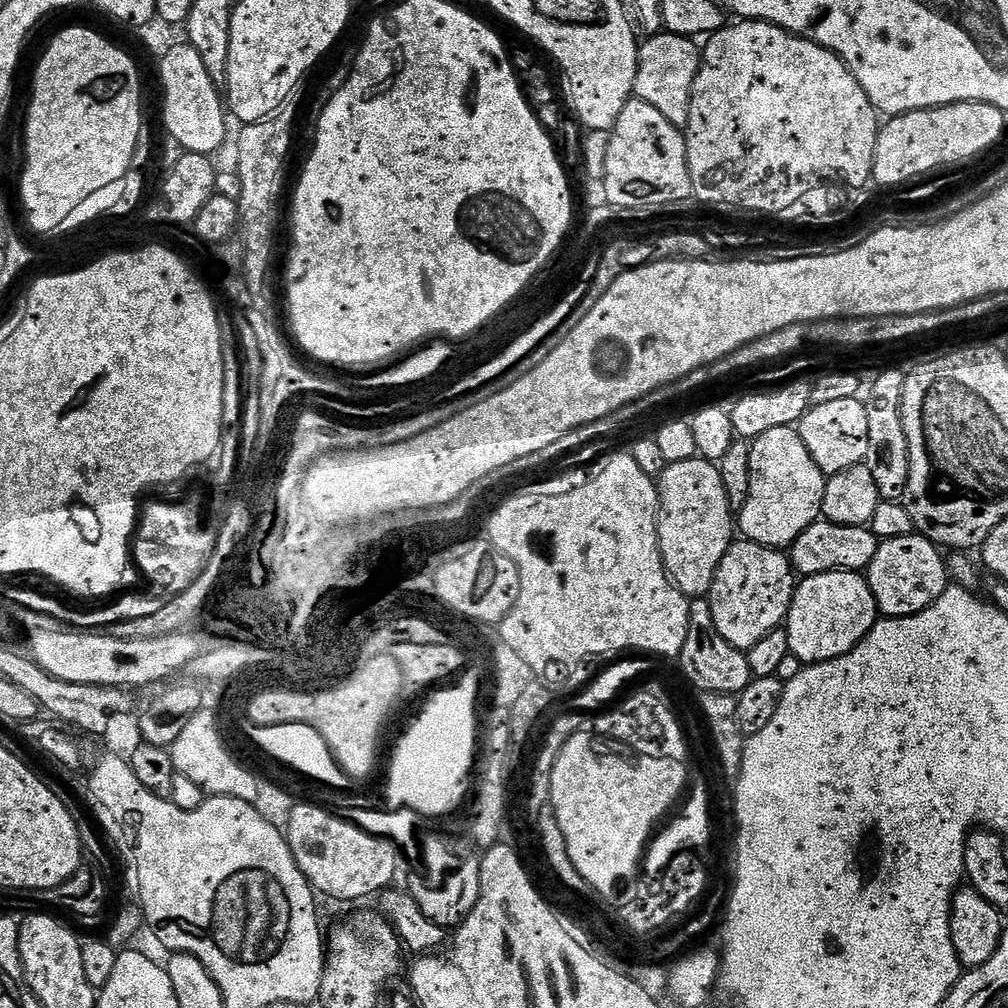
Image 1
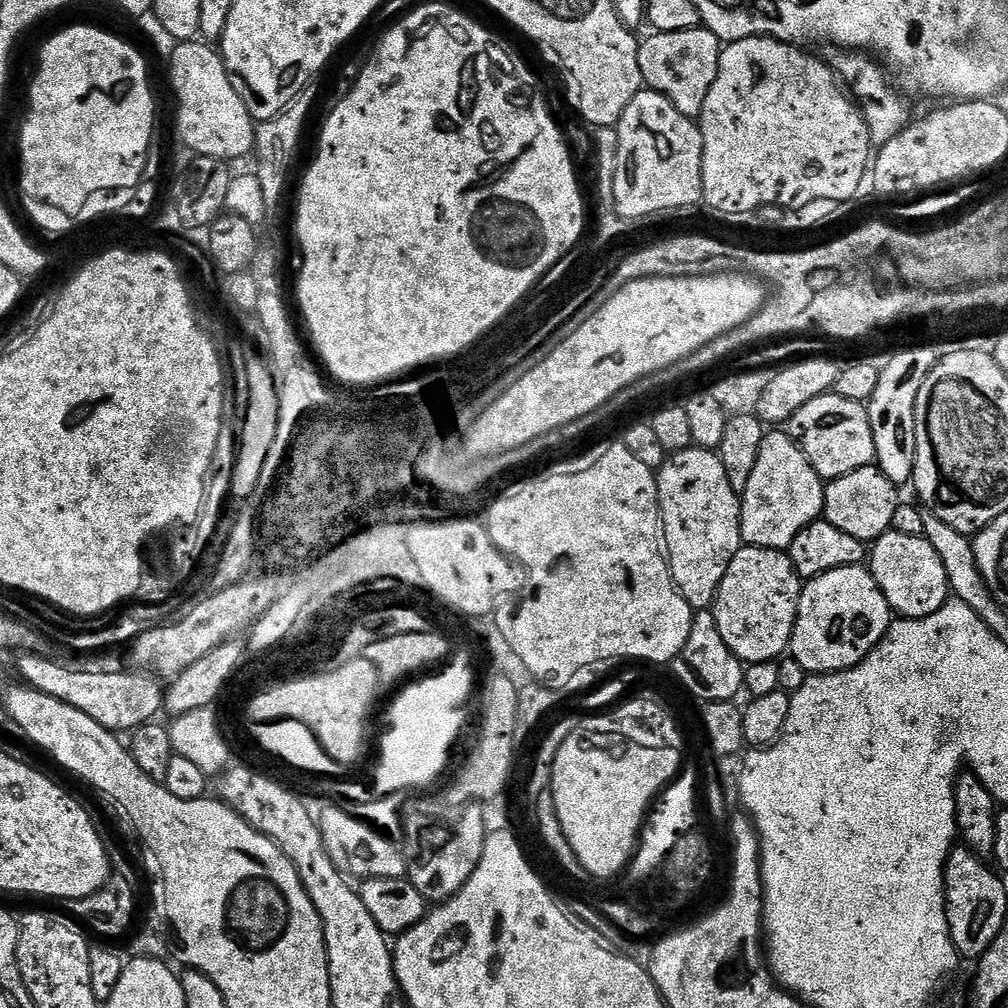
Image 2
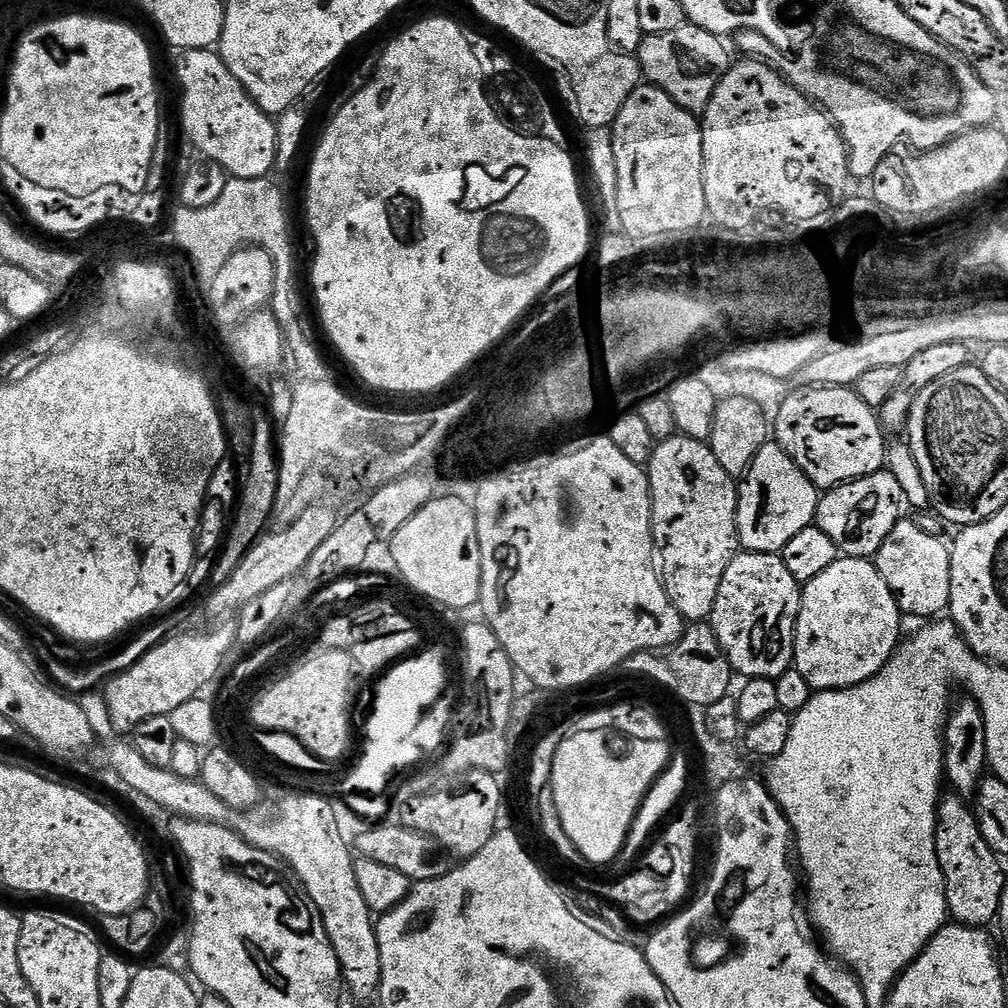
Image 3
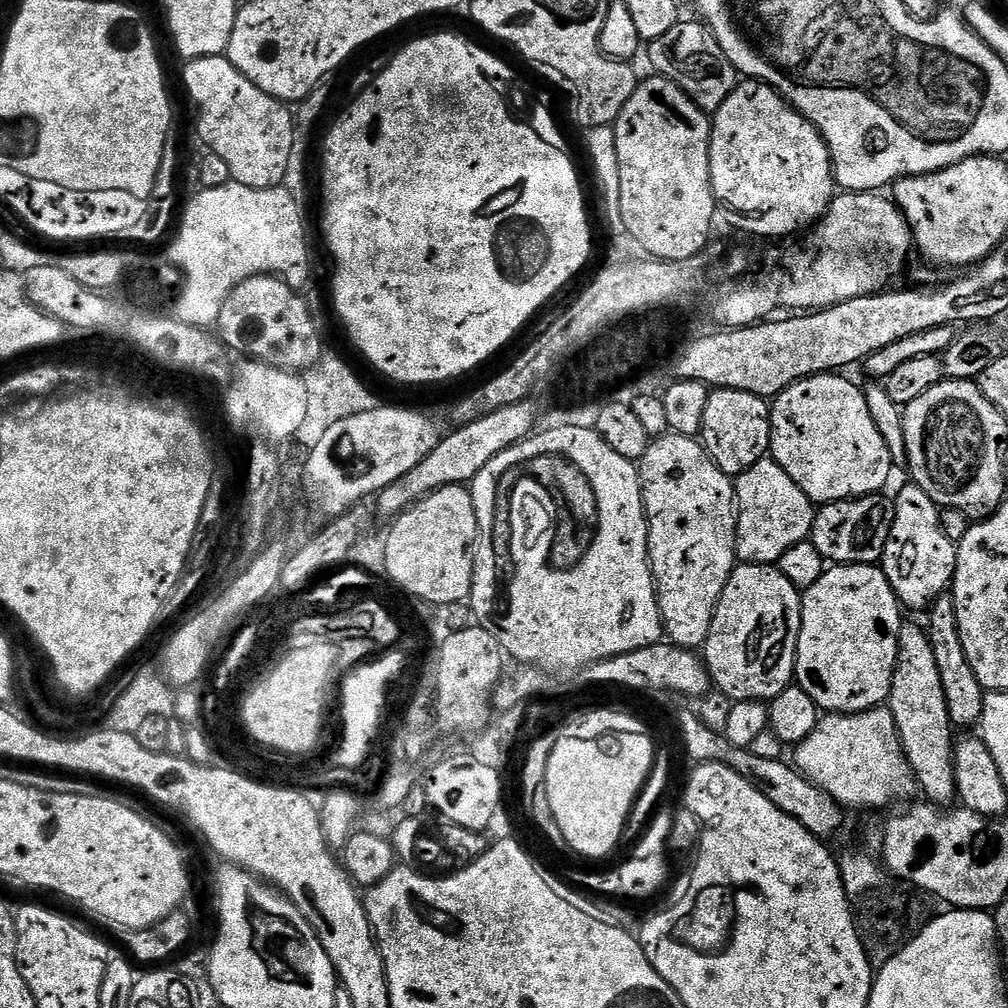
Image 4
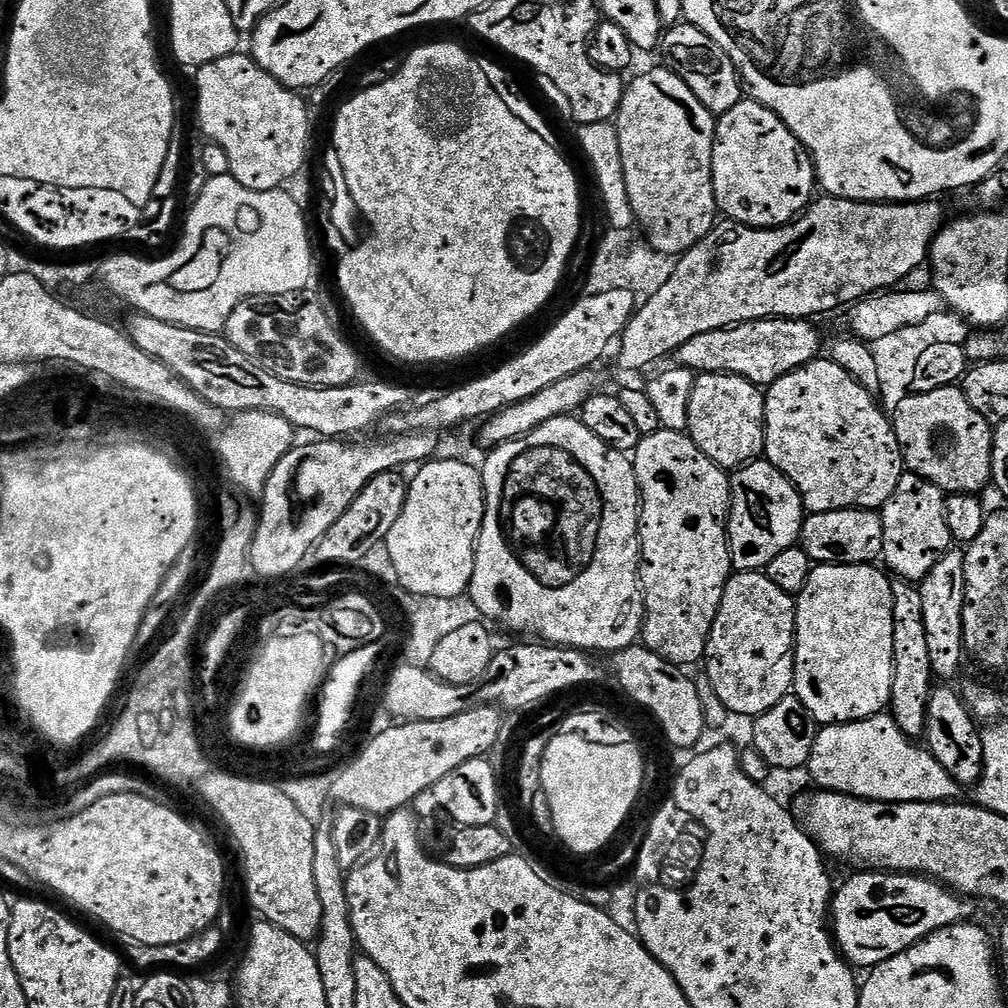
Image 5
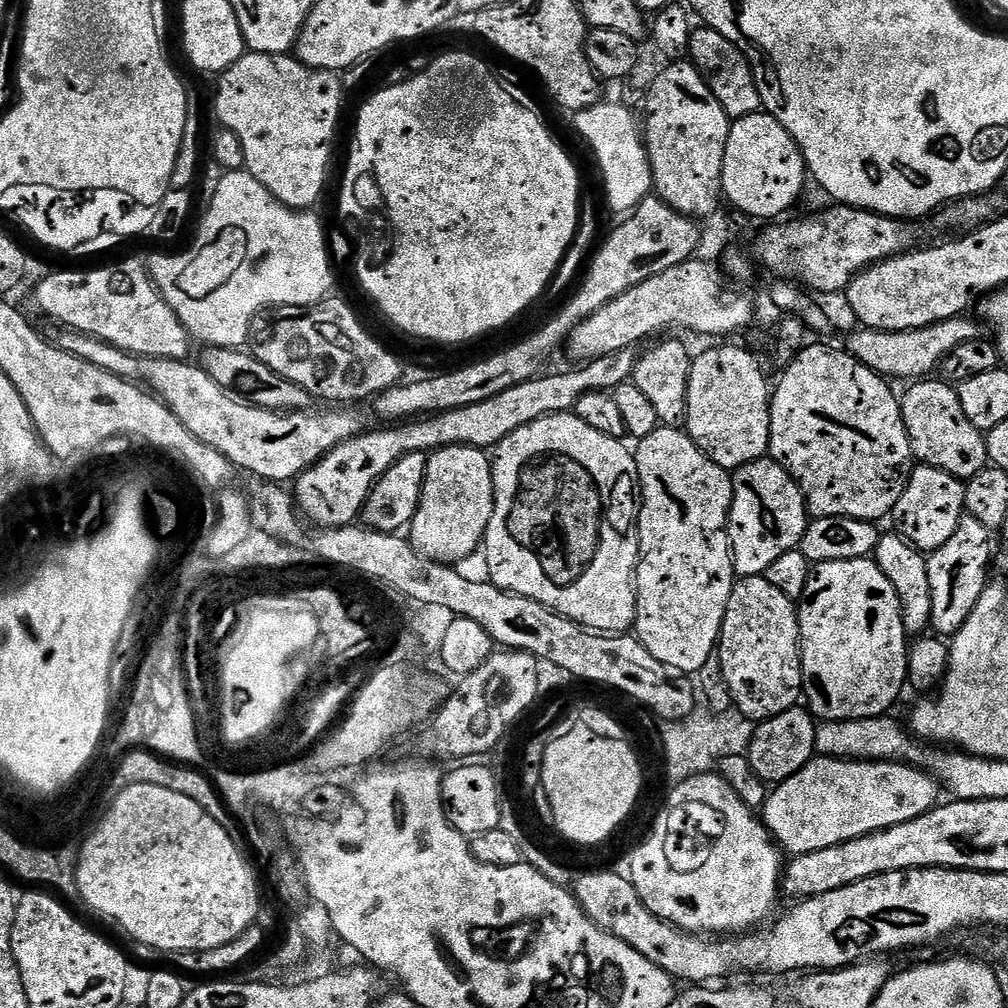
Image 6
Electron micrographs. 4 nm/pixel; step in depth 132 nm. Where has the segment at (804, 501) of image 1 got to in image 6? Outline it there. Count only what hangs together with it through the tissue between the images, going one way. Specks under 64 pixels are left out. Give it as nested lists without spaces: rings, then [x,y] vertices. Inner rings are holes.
[[[771,458],[762,460],[755,460],[746,466],[735,469],[731,473],[732,478],[732,509],[728,515],[728,543],[732,545],[732,565],[736,568],[737,577],[743,578],[745,576],[763,576],[766,569],[770,566],[770,562],[774,562],[778,558],[782,558],[782,554],[793,551],[799,545],[800,539],[804,537],[804,532],[808,529],[810,523],[810,513],[807,504],[804,502],[804,496],[800,493],[800,487],[797,486],[796,481],[792,479],[784,467],[776,463]]]

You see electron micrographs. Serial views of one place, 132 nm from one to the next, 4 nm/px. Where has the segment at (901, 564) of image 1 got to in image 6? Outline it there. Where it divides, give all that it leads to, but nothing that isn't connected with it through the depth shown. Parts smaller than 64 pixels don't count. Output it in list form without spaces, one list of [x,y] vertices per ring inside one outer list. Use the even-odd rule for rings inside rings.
[[[927,466],[913,467],[908,485],[904,487],[902,498],[898,498],[894,519],[900,523],[899,535],[902,535],[916,547],[919,552],[931,554],[946,546],[958,530],[960,519],[966,515],[964,507],[965,481]]]

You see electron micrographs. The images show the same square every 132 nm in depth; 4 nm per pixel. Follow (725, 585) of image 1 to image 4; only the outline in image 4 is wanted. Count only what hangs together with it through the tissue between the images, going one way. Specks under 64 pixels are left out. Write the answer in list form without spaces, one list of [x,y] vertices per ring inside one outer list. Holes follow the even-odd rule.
[[[737,563],[732,576],[722,590],[722,598],[710,626],[710,634],[702,649],[702,659],[708,666],[711,683],[733,702],[763,700],[770,702],[793,683],[796,675],[796,643],[800,633],[801,589],[794,587],[781,574],[779,567],[770,564]]]

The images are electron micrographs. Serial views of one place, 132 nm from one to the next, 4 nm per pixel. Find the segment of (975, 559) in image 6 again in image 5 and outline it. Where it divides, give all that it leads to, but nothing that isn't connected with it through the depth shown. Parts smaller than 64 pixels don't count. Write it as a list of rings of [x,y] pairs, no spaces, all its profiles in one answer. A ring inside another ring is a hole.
[[[949,550],[930,570],[925,580],[919,581],[922,598],[922,622],[926,626],[926,647],[930,650],[933,673],[948,682],[960,668],[960,658],[966,654],[964,646],[964,552]]]

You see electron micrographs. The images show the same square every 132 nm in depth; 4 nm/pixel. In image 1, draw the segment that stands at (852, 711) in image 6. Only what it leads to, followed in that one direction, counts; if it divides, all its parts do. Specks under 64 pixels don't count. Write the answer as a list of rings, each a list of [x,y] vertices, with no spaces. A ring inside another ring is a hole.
[[[827,572],[805,576],[796,585],[786,621],[790,653],[804,666],[833,660],[854,650],[877,619],[876,599],[861,573]]]

